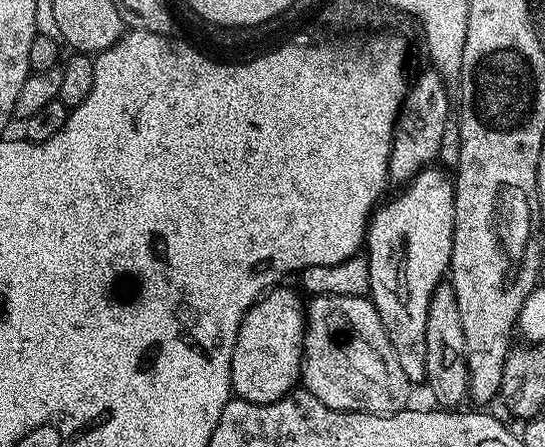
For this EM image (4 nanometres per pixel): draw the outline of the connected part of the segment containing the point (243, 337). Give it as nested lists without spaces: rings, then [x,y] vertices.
[[[281,284],[270,290],[241,321],[231,364],[231,390],[245,402],[260,406],[271,404],[298,385],[305,344],[305,306],[302,295],[296,289],[288,290],[287,287]]]

